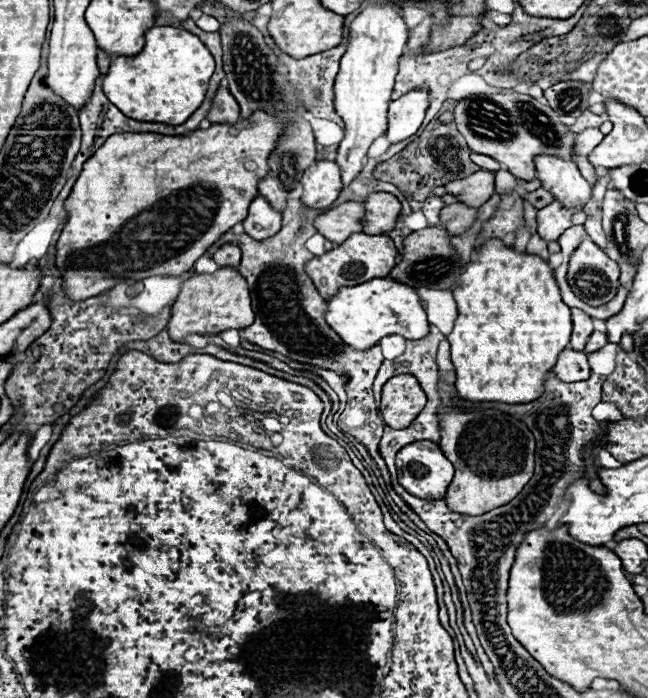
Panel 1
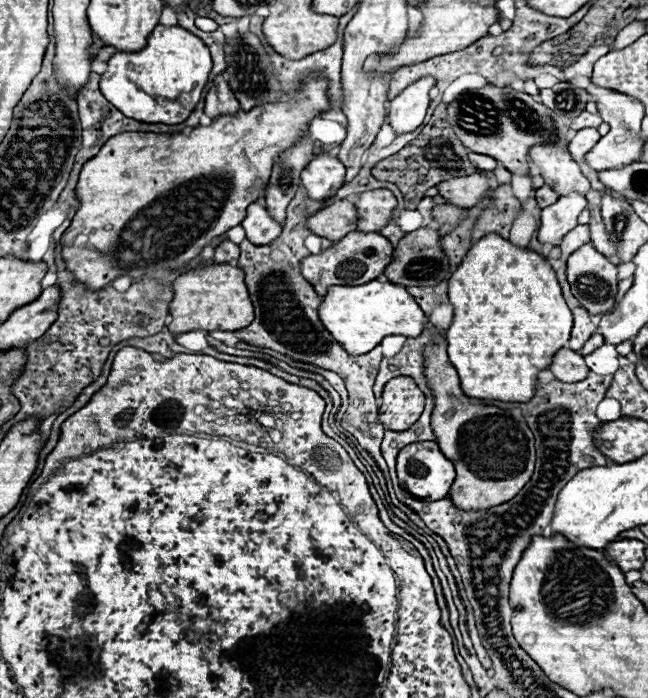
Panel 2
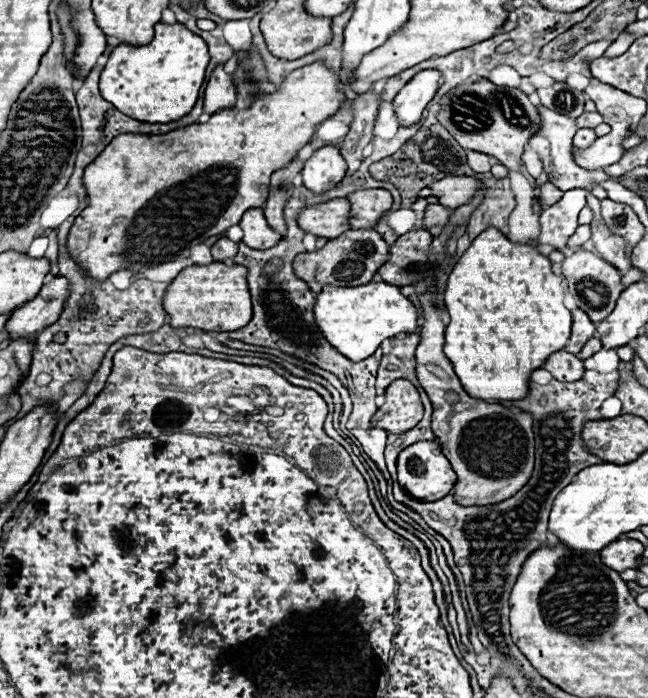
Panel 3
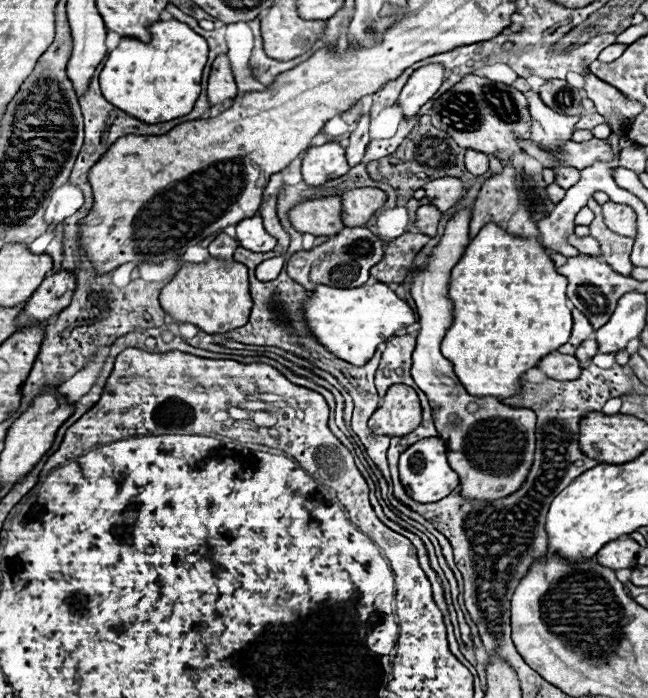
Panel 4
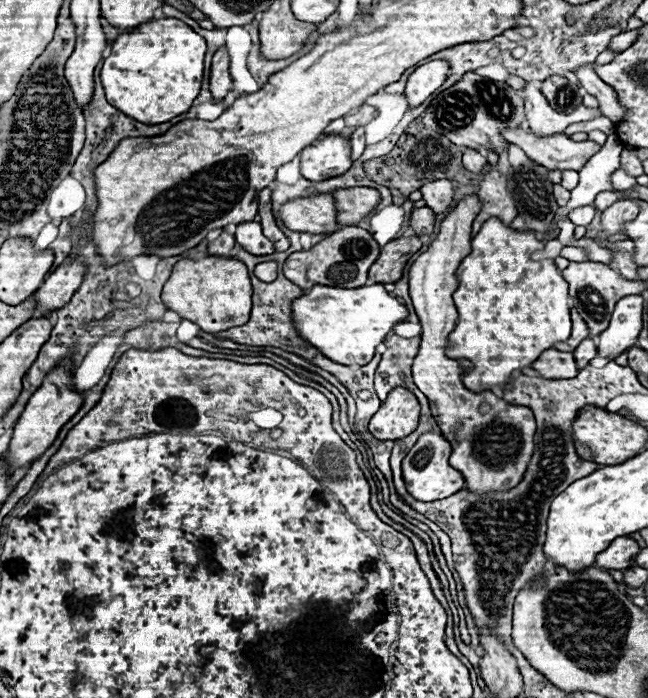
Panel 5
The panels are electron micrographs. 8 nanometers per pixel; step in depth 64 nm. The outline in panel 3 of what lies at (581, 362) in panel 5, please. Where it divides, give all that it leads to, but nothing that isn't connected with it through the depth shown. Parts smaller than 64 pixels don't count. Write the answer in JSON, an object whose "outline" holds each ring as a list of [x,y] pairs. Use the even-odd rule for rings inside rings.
{"outline":[[[590,338],[590,340],[582,346],[582,350],[578,352],[578,358],[580,358],[580,360],[586,360],[586,358],[590,358],[592,354],[596,354],[600,348],[602,348],[600,340],[598,340],[598,338]]]}

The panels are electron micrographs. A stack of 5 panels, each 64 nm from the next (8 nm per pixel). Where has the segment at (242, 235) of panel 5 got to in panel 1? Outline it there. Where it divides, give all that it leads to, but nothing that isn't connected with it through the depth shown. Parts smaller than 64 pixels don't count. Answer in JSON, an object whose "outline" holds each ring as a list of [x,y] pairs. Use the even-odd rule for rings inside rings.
{"outline":[[[256,196],[250,202],[248,218],[242,224],[244,224],[248,236],[252,236],[254,240],[266,240],[266,238],[278,234],[280,222],[282,222],[282,216],[266,202],[266,198]]]}

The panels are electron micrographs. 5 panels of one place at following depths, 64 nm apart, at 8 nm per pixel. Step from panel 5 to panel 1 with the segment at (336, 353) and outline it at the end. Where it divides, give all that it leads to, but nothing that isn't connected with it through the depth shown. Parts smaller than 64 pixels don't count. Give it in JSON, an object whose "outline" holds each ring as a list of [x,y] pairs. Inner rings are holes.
{"outline":[[[374,278],[358,286],[342,286],[328,300],[328,326],[354,350],[368,350],[384,336],[400,334],[406,340],[418,340],[428,334],[426,312],[412,286],[394,282],[392,278]]]}

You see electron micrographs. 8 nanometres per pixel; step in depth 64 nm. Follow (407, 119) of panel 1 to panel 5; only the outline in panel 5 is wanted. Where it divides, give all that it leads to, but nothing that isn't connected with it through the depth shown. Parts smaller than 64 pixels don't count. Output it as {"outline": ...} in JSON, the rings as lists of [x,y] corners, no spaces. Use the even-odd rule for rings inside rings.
{"outline":[[[432,60],[424,66],[418,66],[410,78],[408,78],[408,84],[406,84],[406,98],[408,98],[408,104],[414,108],[418,104],[422,104],[434,90],[438,90],[444,80],[448,78],[448,70],[450,70],[450,64],[446,60]]]}

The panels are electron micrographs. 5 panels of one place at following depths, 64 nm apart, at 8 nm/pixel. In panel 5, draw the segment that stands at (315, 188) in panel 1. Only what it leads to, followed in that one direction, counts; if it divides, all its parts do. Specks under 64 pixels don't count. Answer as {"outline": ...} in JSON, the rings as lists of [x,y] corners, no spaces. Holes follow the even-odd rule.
{"outline":[[[326,136],[300,152],[302,176],[312,182],[340,176],[350,166],[350,142],[344,136]]]}

